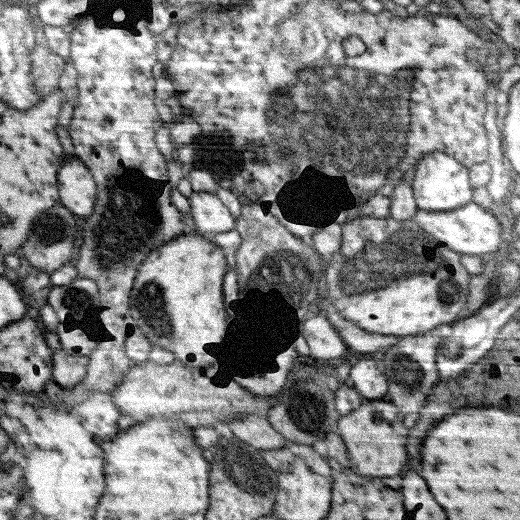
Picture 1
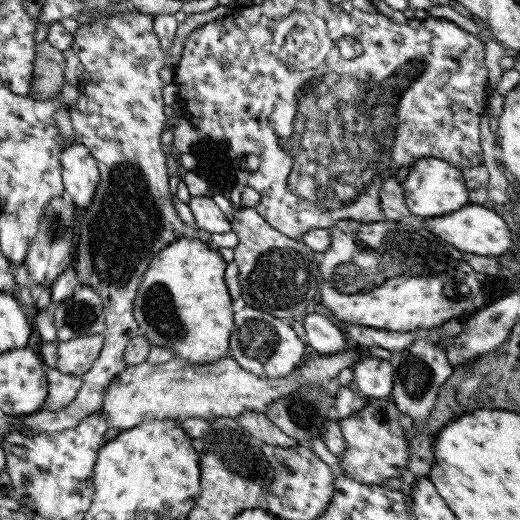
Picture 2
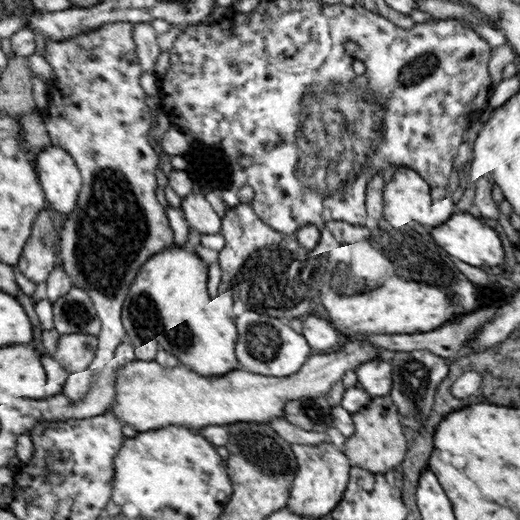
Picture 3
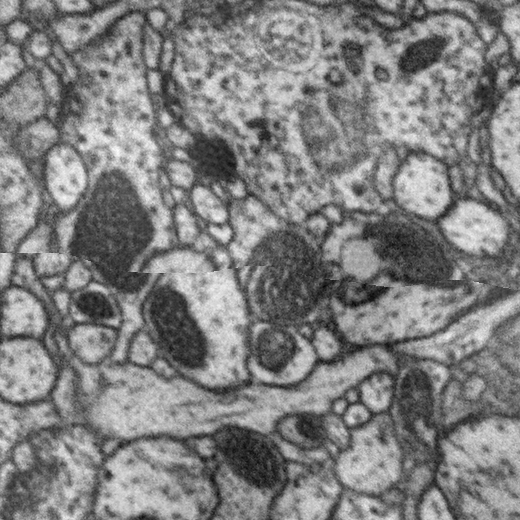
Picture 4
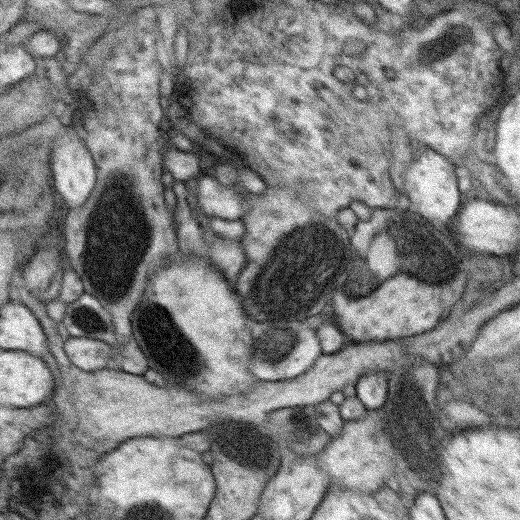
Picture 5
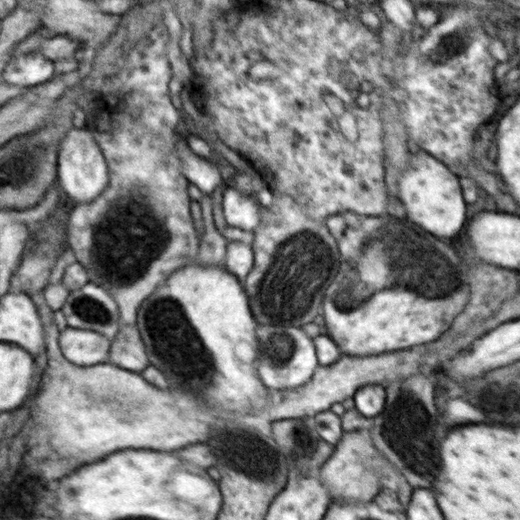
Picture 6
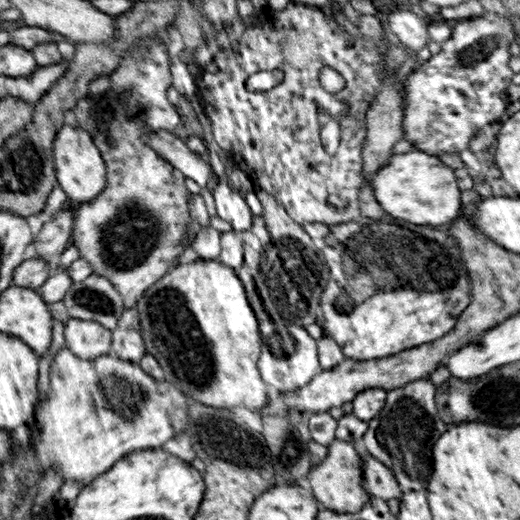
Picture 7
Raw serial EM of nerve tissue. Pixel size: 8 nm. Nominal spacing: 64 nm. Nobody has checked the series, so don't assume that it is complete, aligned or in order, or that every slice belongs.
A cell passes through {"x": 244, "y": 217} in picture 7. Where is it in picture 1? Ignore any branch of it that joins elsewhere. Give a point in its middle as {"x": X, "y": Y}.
{"x": 210, "y": 215}

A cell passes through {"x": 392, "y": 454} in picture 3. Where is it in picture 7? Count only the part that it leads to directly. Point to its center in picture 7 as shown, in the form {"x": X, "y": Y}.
{"x": 337, "y": 483}

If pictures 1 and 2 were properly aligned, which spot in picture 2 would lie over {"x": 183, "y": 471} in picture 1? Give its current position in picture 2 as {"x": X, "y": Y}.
{"x": 174, "y": 461}

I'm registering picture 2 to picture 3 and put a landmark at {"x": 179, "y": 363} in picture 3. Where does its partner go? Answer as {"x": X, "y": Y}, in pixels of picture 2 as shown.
{"x": 171, "y": 361}

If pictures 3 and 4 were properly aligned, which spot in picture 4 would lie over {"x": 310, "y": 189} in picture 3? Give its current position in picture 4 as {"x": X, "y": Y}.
{"x": 315, "y": 183}

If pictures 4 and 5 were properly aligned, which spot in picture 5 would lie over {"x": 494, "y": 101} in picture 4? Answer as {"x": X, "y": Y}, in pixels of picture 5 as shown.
{"x": 503, "y": 101}

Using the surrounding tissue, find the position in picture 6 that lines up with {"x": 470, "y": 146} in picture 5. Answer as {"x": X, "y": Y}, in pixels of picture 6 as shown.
{"x": 474, "y": 156}

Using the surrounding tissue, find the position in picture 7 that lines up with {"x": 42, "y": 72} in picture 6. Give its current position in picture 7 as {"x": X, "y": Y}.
{"x": 23, "y": 63}

